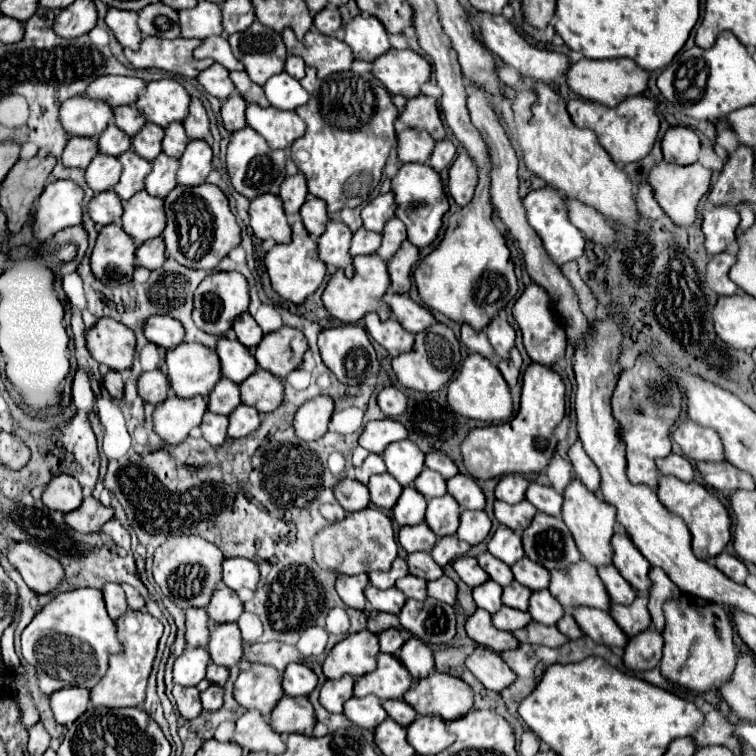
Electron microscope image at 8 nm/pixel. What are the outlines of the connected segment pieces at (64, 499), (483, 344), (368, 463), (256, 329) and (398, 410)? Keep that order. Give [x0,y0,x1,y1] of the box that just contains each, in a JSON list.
[[42,474,82,514],[460,324,494,358],[356,454,386,484],[234,312,264,348],[376,386,406,416]]

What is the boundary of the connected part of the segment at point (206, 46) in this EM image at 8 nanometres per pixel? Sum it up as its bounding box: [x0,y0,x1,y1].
[194,36,244,70]

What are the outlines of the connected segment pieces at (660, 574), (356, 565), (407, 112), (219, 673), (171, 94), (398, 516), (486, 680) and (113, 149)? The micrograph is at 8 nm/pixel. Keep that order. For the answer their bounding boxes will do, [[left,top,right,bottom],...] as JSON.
[[648,568,678,632],[314,508,398,574],[400,94,446,140],[206,662,228,686],[136,78,188,128],[392,486,426,526],[464,646,516,692],[96,122,132,156]]

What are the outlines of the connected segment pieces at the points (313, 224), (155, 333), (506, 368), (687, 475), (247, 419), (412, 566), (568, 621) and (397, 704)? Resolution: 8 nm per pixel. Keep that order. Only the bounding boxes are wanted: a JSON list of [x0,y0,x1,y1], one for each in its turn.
[[300,196,328,240],[144,316,184,350],[498,356,522,388],[656,454,694,482],[228,404,260,438],[406,552,442,580],[556,612,582,640],[382,700,416,728]]

